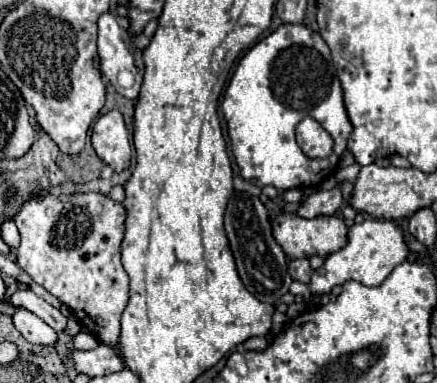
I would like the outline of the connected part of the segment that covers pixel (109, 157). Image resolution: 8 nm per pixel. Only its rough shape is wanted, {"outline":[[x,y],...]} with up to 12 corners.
{"outline":[[119,110],[95,122],[91,142],[115,172],[131,164],[129,130]]}

